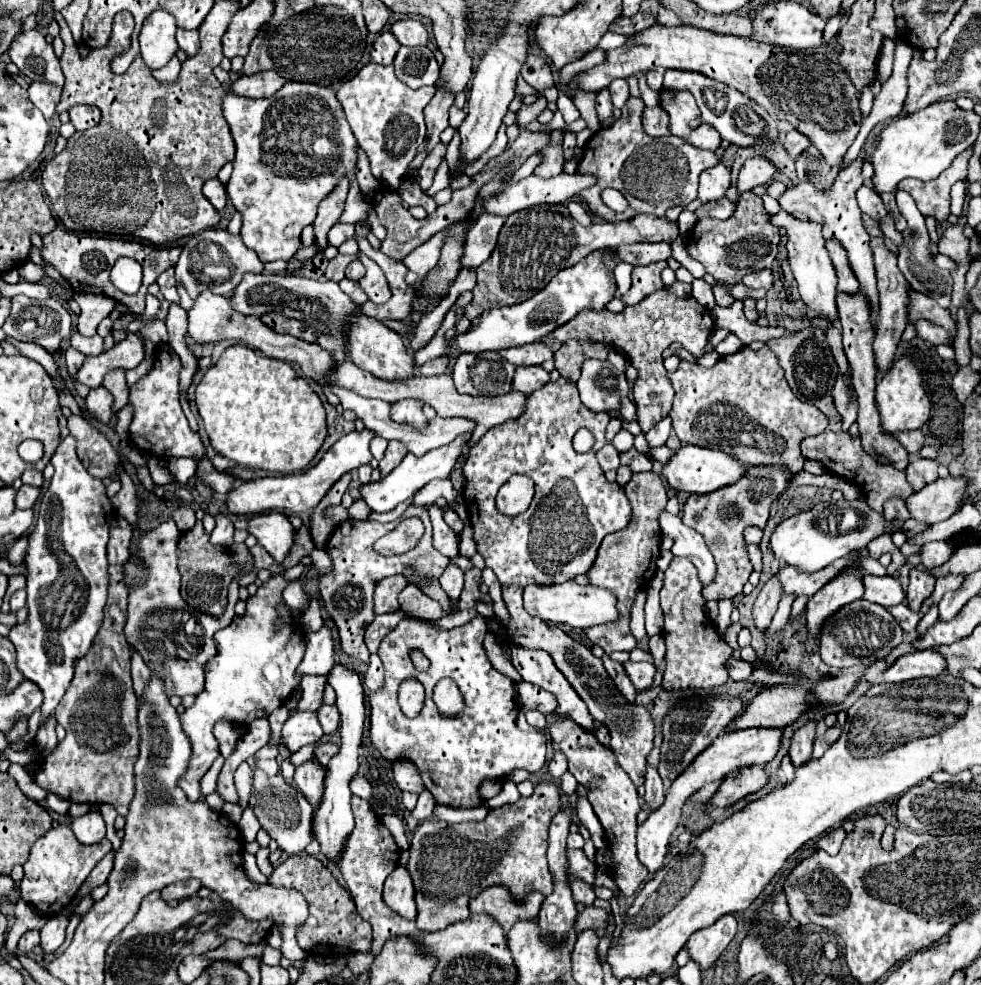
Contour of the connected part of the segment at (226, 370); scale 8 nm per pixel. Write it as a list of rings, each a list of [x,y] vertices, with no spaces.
[[[228,346],[220,360],[208,368],[200,384],[196,386],[196,406],[204,420],[212,448],[228,460],[254,470],[270,470],[280,474],[292,474],[304,470],[320,450],[326,438],[326,414],[320,396],[312,390],[308,380],[296,374],[296,370],[268,356],[260,356],[248,346]]]

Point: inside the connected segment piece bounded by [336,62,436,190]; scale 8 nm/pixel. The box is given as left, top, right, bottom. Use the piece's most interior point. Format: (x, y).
(387, 118)

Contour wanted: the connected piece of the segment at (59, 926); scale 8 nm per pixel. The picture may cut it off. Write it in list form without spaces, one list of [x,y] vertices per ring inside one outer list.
[[[64,908],[62,912],[58,912],[58,916],[52,916],[44,924],[44,928],[40,930],[40,938],[42,938],[40,946],[44,948],[46,956],[52,956],[52,952],[62,946],[64,936],[66,936],[66,926],[70,922],[70,916],[72,916],[72,912],[68,908]]]

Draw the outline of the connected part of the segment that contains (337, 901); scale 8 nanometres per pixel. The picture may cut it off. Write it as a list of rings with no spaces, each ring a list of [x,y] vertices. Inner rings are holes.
[[[296,854],[288,856],[274,872],[268,876],[270,884],[284,884],[286,888],[298,888],[308,904],[310,916],[298,928],[298,944],[312,956],[348,956],[352,952],[368,952],[372,944],[372,926],[362,920],[356,912],[350,892],[334,878],[334,874],[310,854]]]

